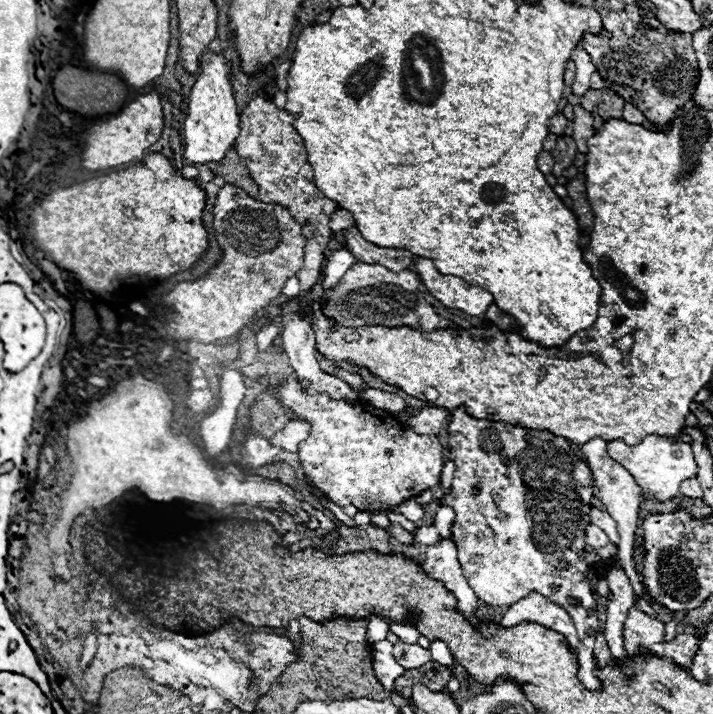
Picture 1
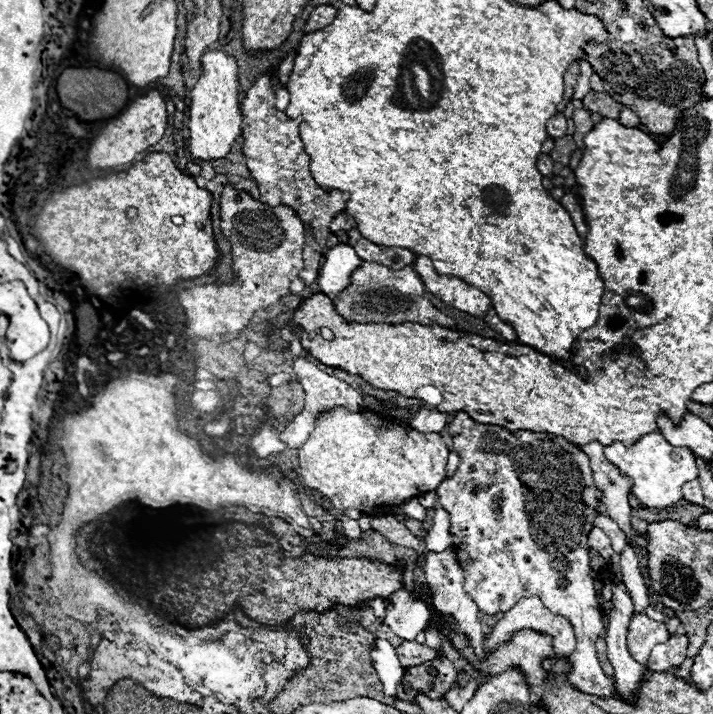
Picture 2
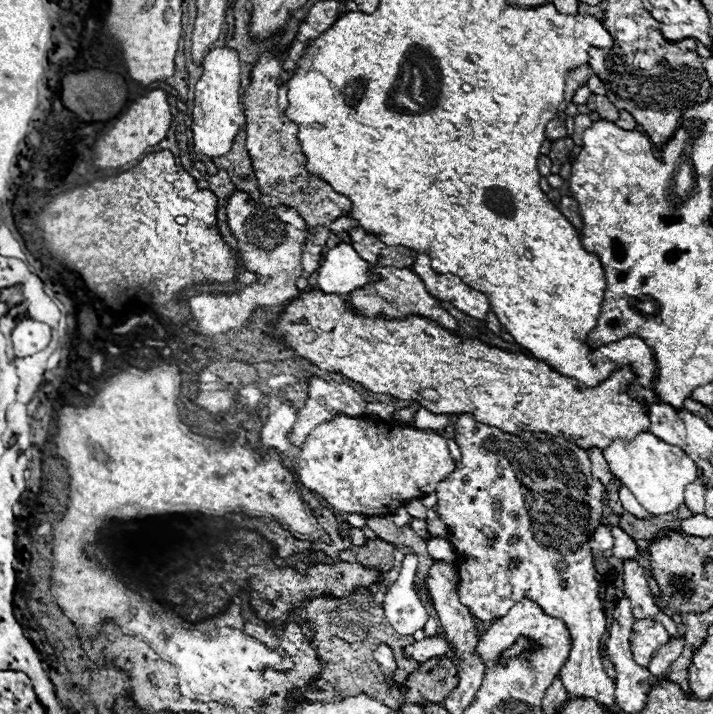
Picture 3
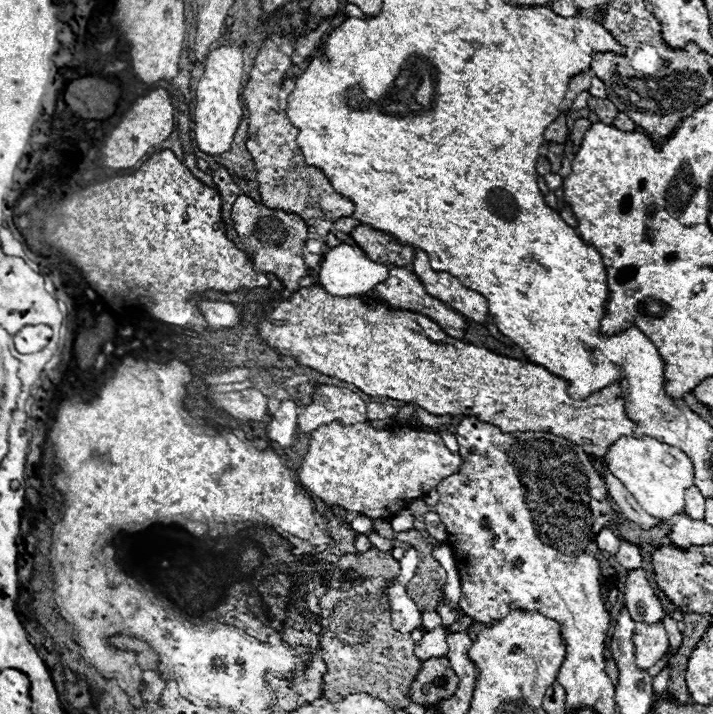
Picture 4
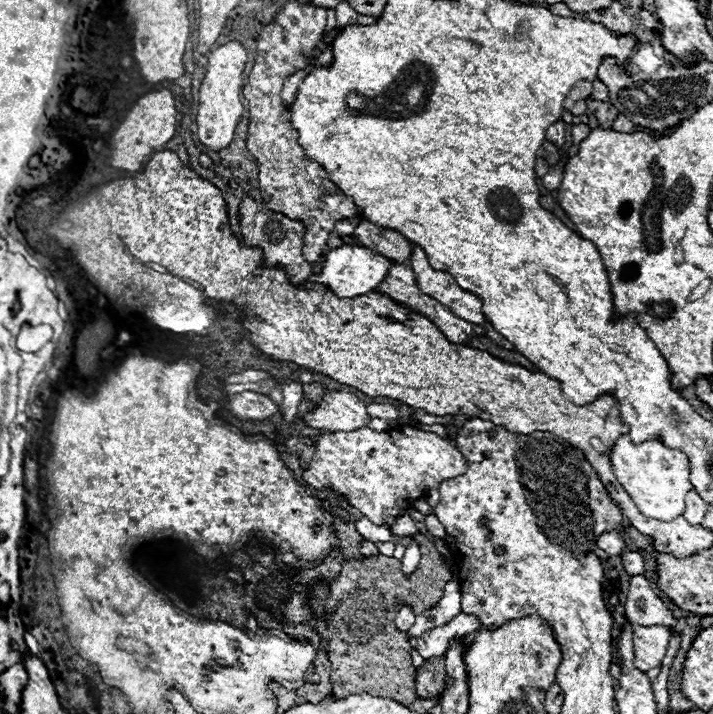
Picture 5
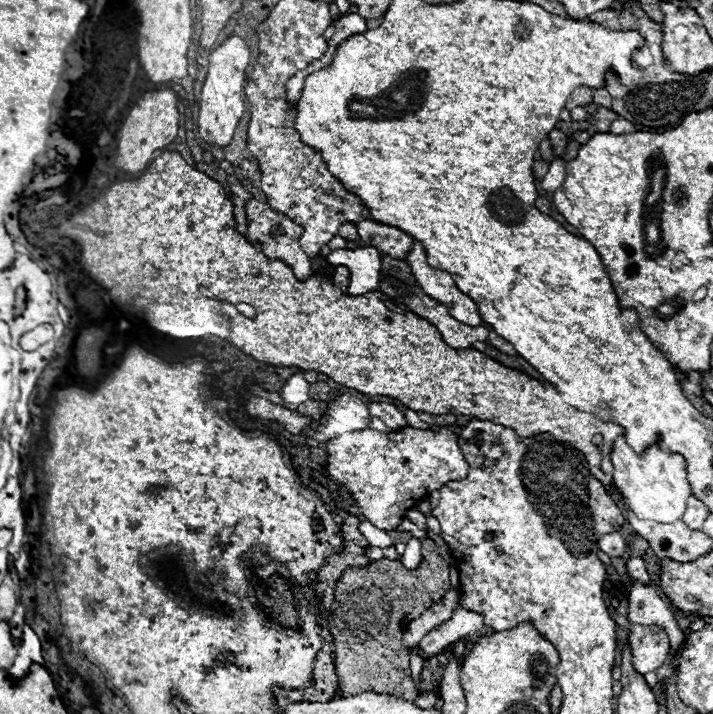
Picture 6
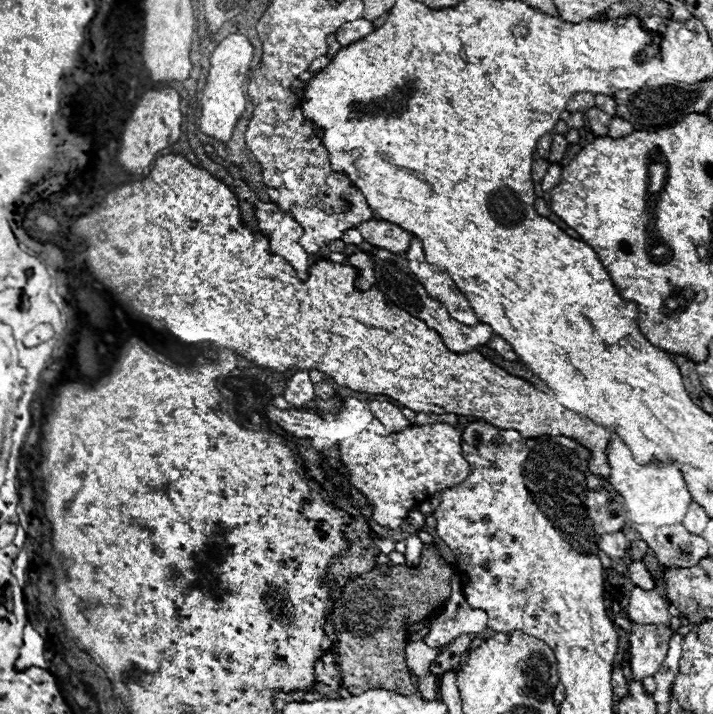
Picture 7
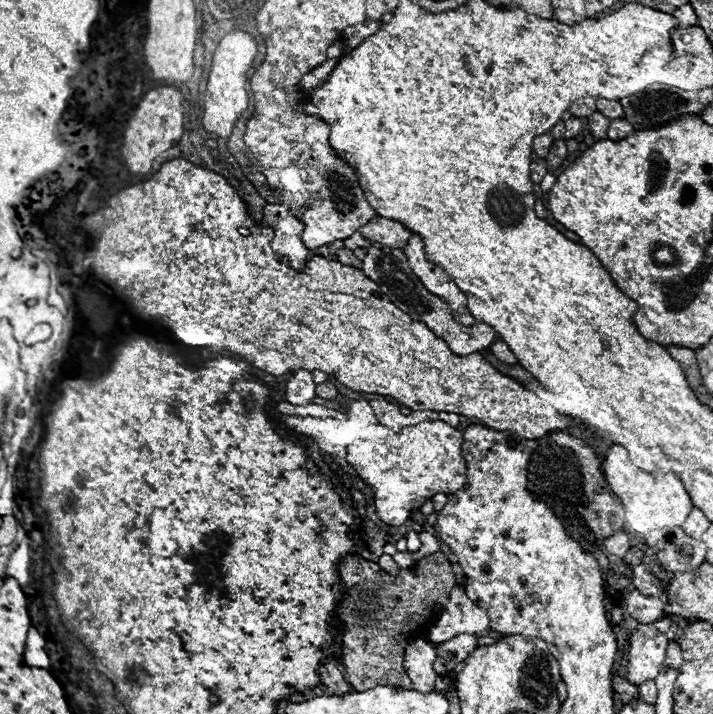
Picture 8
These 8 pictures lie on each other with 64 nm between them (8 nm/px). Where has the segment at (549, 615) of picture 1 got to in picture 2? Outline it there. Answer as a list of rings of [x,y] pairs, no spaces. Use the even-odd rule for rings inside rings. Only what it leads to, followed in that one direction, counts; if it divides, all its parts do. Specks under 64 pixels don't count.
[[[538,596],[522,598],[510,612],[506,612],[498,624],[492,628],[492,632],[484,640],[486,652],[492,652],[498,644],[504,644],[510,640],[510,634],[522,630],[522,628],[534,628],[540,634],[550,634],[554,638],[554,650],[556,654],[572,654],[576,648],[576,636],[572,630],[572,624],[562,616],[550,612]]]

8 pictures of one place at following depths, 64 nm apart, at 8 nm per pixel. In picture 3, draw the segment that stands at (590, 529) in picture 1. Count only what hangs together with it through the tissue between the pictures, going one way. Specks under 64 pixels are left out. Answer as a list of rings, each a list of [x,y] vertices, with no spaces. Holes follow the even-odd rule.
[[[598,526],[594,530],[594,534],[590,536],[590,548],[604,552],[604,550],[612,550],[612,546],[614,546],[614,540],[612,540],[610,532],[604,526]]]

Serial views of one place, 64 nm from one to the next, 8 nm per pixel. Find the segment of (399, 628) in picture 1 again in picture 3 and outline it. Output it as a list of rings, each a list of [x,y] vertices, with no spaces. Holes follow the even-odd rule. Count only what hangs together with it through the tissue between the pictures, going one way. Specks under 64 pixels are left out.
[[[406,554],[398,580],[384,596],[384,614],[400,636],[412,636],[416,630],[422,630],[428,620],[428,612],[414,590],[416,566],[418,558],[414,554]]]

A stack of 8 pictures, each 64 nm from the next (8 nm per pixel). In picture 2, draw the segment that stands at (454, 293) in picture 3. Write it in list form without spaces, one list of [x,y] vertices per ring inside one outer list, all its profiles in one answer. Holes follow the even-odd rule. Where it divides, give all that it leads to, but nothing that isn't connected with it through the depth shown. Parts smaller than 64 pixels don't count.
[[[426,256],[416,258],[414,270],[418,272],[418,276],[424,282],[428,292],[432,292],[444,304],[448,304],[460,312],[472,314],[476,318],[484,318],[492,306],[492,300],[482,290],[466,284],[464,280],[460,280],[456,276],[440,276],[434,270],[432,260]]]

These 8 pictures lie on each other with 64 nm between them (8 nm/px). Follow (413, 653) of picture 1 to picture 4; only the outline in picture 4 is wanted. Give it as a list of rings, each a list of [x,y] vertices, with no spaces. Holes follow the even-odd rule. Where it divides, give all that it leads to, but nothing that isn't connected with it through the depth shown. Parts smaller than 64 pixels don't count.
[[[436,628],[432,632],[424,632],[422,640],[414,644],[414,656],[418,656],[422,662],[428,658],[442,658],[448,652],[446,644],[446,628]]]

